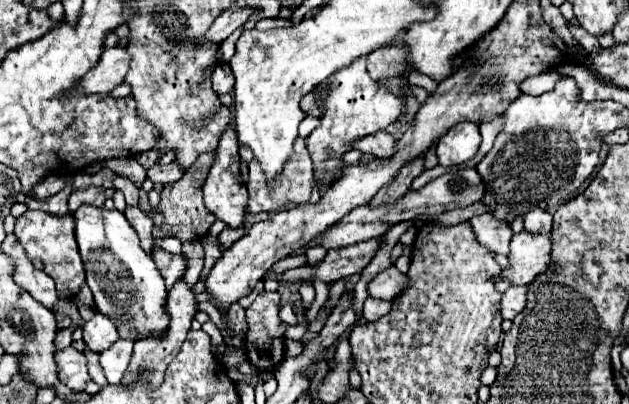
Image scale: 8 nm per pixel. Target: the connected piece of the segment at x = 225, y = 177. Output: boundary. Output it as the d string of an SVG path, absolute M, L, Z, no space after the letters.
M228 126L218 140L218 148L216 148L216 158L214 164L204 180L204 206L220 220L224 220L228 226L238 228L246 222L246 214L244 214L244 206L248 204L248 192L246 186L242 186L240 182L240 156L238 156L240 144L236 138L236 132L232 126Z

